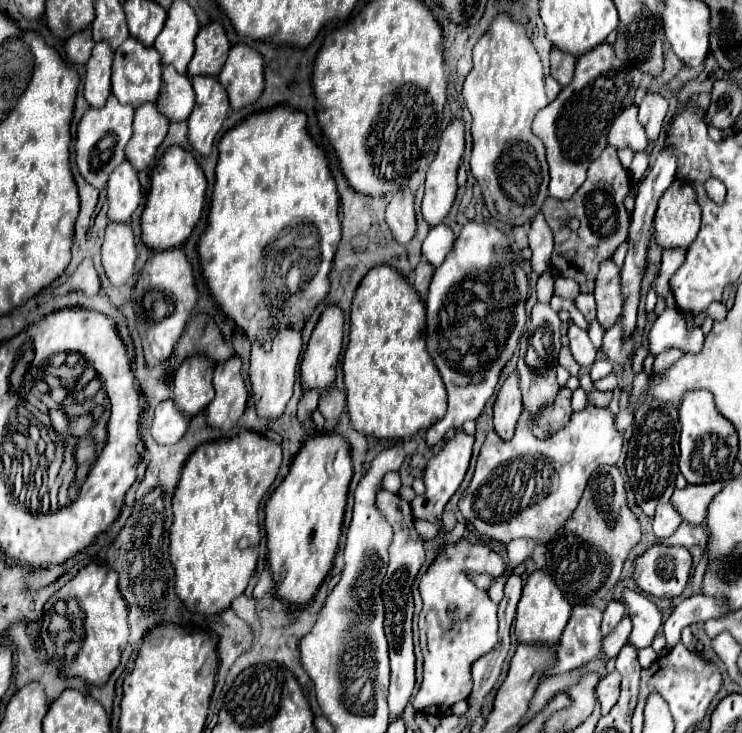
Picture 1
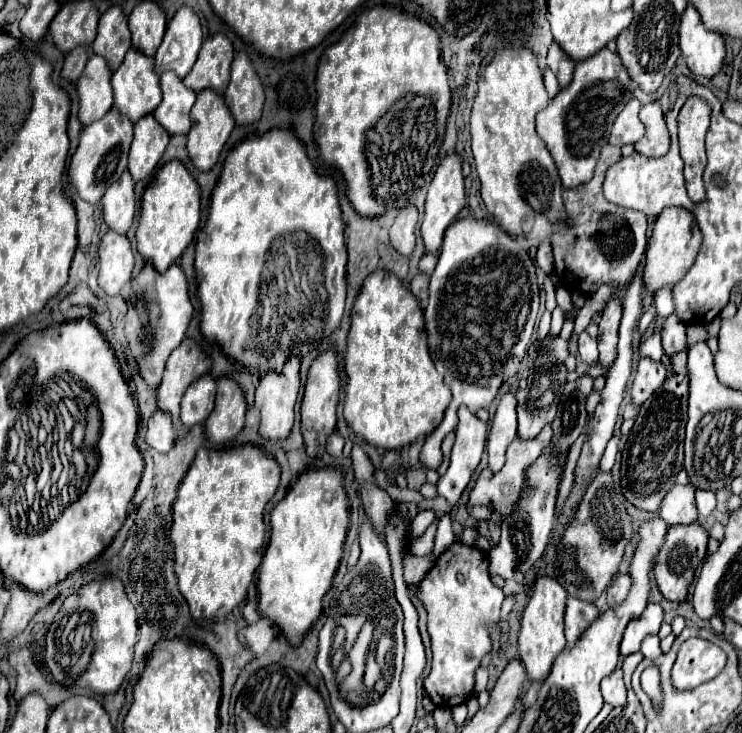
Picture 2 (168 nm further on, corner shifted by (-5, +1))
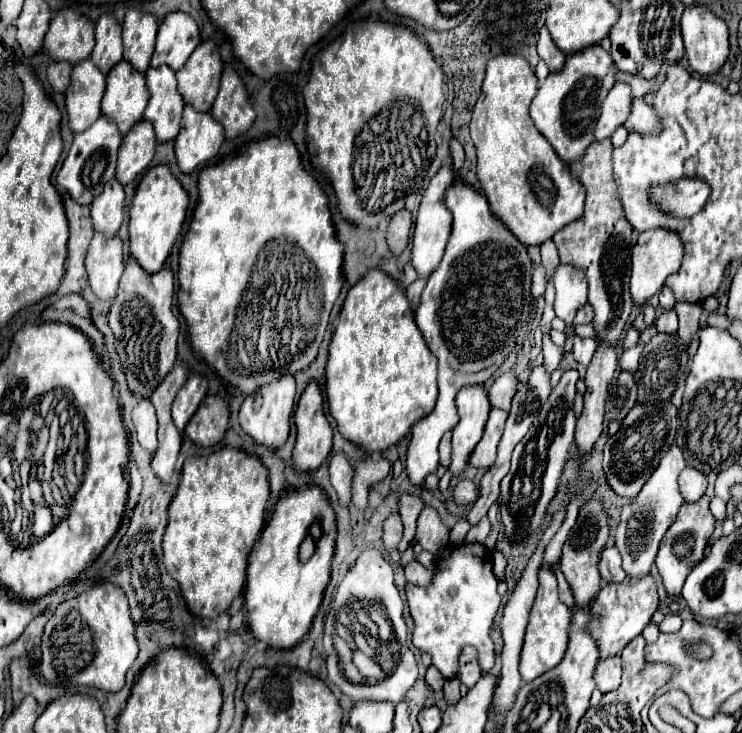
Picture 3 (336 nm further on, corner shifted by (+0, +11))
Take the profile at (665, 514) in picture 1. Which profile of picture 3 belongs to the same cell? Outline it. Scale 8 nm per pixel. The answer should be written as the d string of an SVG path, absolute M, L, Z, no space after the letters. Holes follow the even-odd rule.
M686 467L680 473L678 483L680 483L680 491L682 491L682 497L686 503L698 501L706 493L706 487L708 487L706 475L698 473L698 469L694 469L694 467Z

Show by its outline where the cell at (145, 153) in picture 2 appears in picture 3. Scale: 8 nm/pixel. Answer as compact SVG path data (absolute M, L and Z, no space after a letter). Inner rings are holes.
M148 121L136 123L130 133L122 139L118 151L118 165L116 165L116 179L122 185L134 181L152 161L156 149L156 135Z

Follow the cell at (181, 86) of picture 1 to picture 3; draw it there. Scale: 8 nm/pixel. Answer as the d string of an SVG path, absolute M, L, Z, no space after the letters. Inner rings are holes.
M166 65L146 71L146 89L150 93L144 121L150 121L158 143L172 141L180 129L184 97L176 89L174 71Z

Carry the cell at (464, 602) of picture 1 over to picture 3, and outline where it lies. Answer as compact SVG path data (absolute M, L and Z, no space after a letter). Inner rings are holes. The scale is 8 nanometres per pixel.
M464 543L460 547L448 547L438 565L440 571L428 587L406 585L408 609L414 619L412 641L420 651L428 651L432 655L432 665L444 675L444 679L452 679L458 673L458 657L464 645L474 645L480 653L478 659L482 671L490 671L494 665L494 643L490 639L490 629L502 605L498 579L492 573L492 555L480 543Z

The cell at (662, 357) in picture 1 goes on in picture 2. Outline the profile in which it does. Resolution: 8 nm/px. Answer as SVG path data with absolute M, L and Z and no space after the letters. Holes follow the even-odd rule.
M673 313L663 325L663 349L671 357L679 351L687 351L687 325Z

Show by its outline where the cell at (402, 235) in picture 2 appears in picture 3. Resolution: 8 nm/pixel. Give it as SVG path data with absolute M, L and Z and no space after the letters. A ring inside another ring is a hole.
M402 209L398 211L392 219L390 219L390 225L388 225L388 247L390 251L398 257L406 245L408 245L408 239L410 239L410 227L412 227L412 217L410 217L410 211Z

